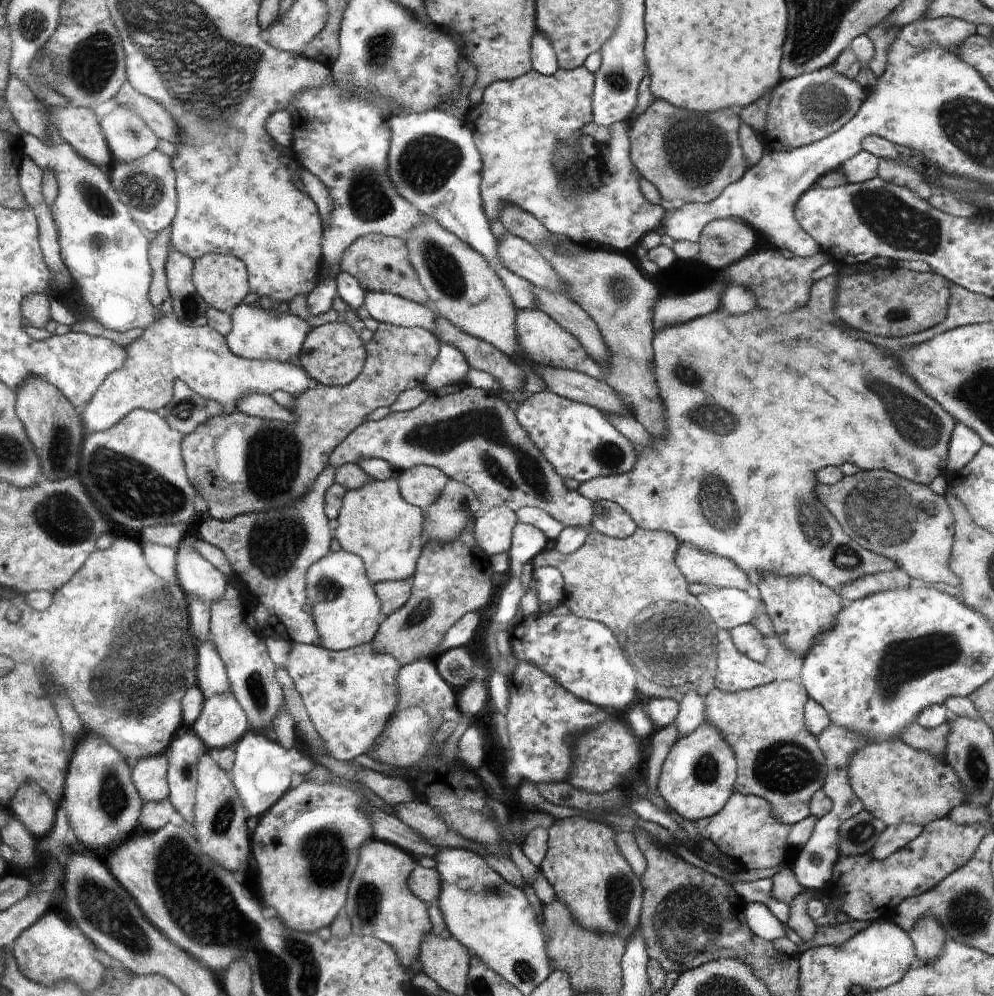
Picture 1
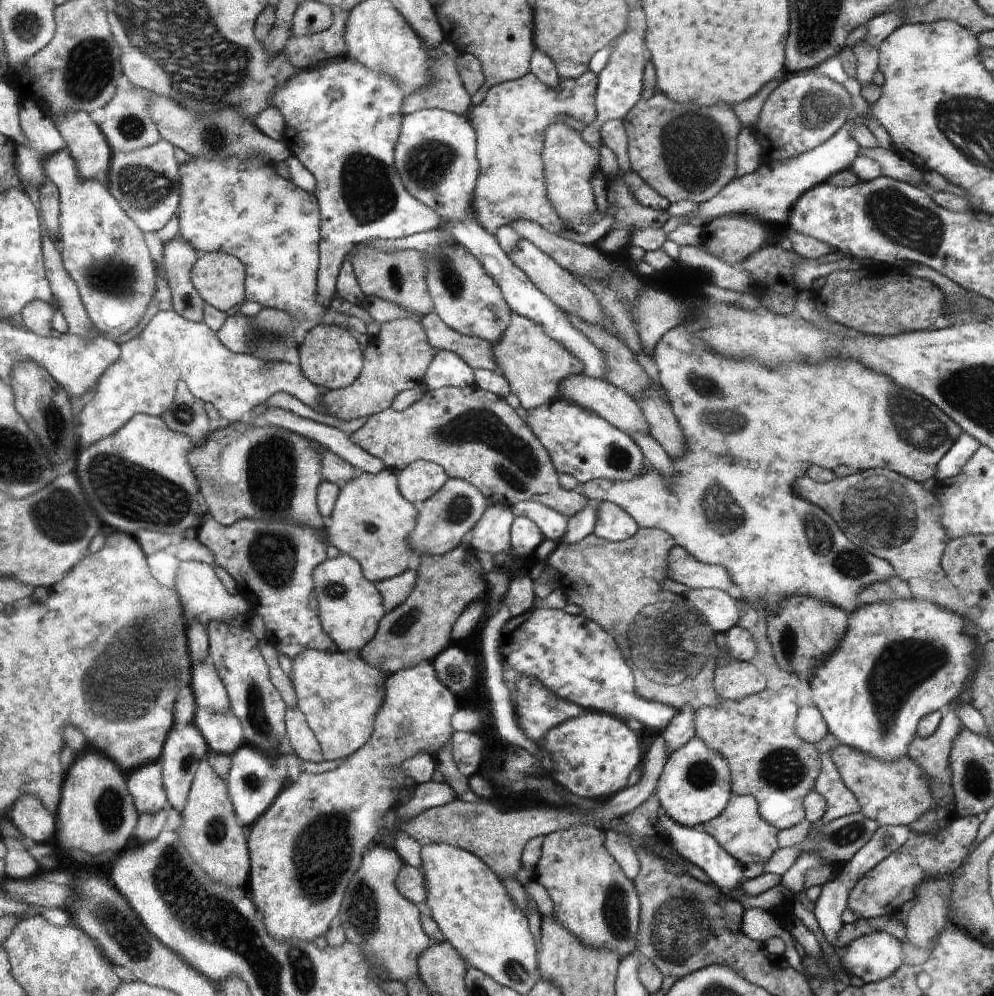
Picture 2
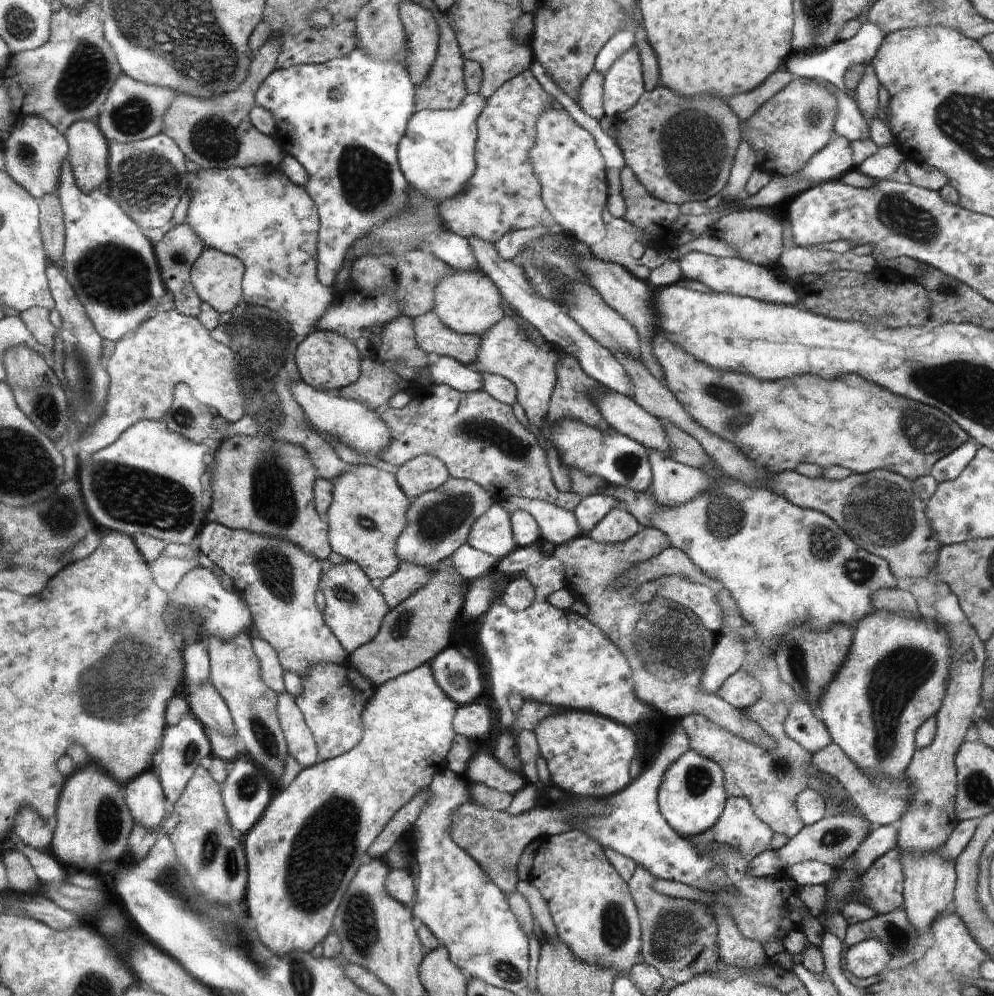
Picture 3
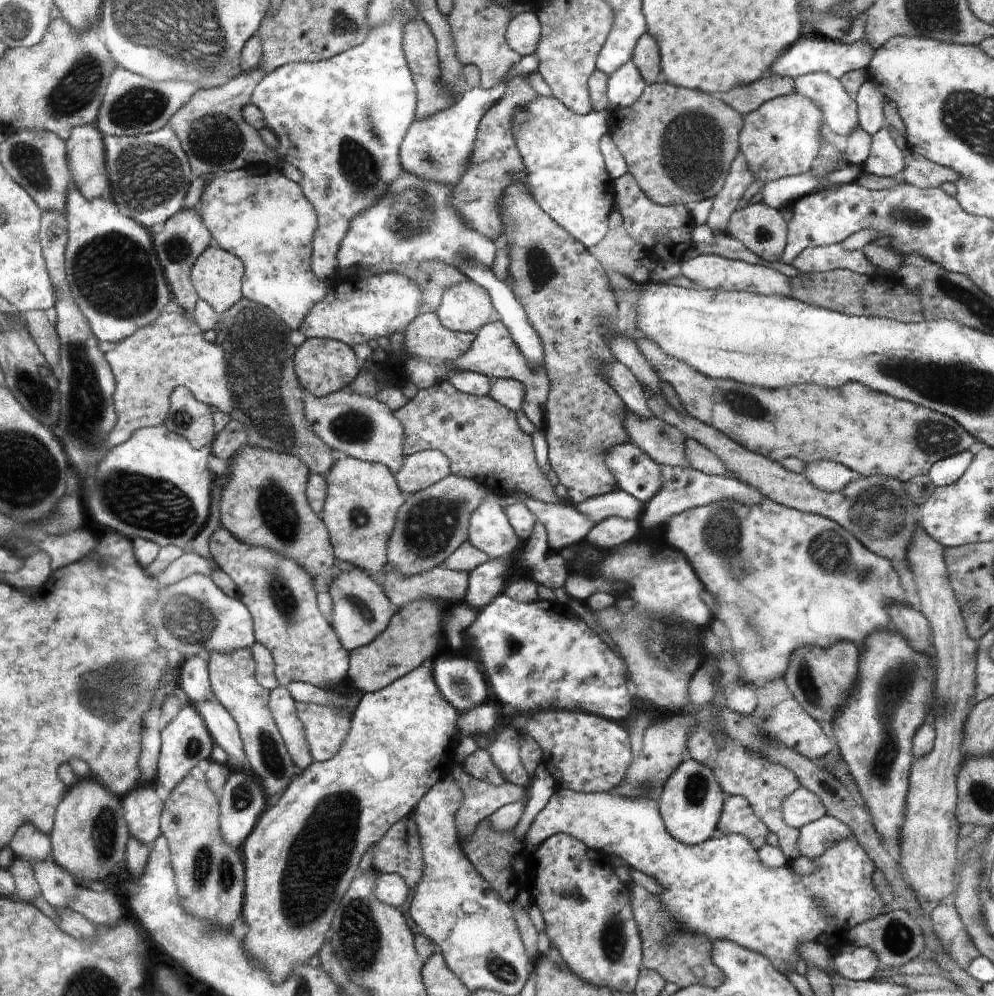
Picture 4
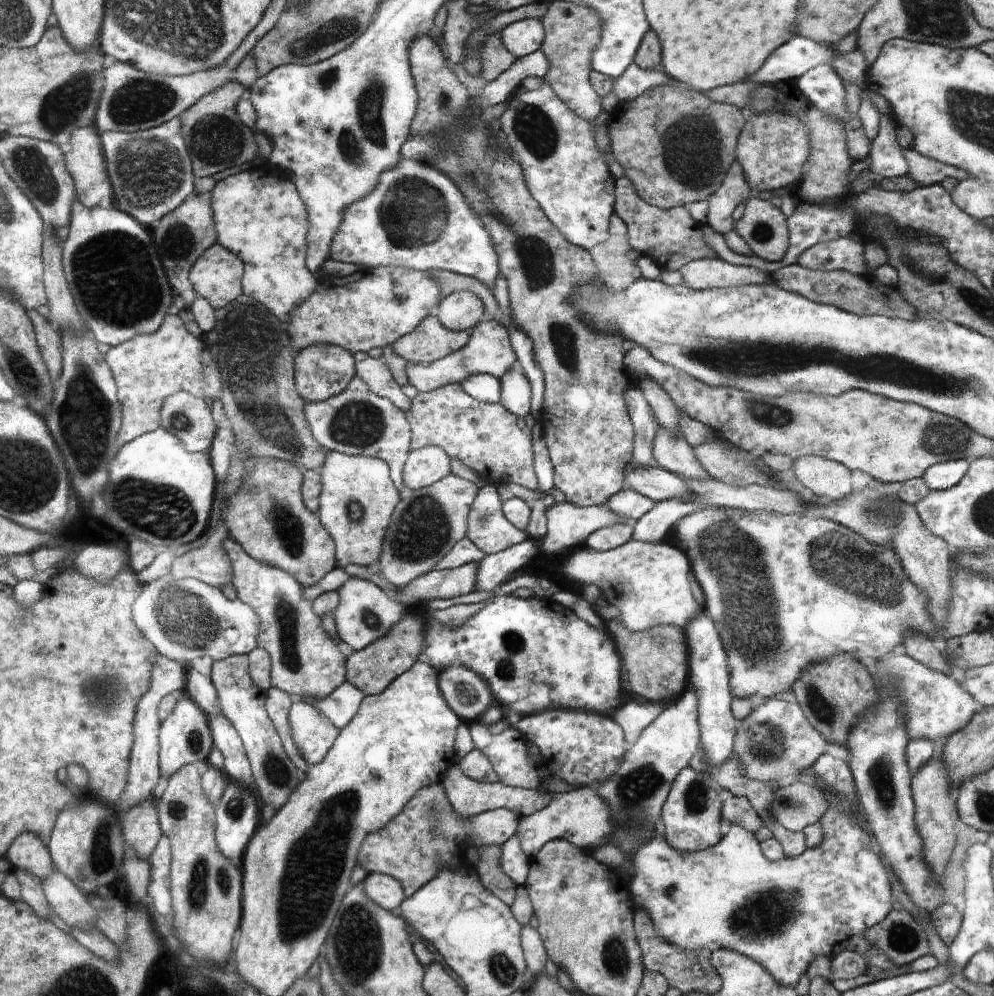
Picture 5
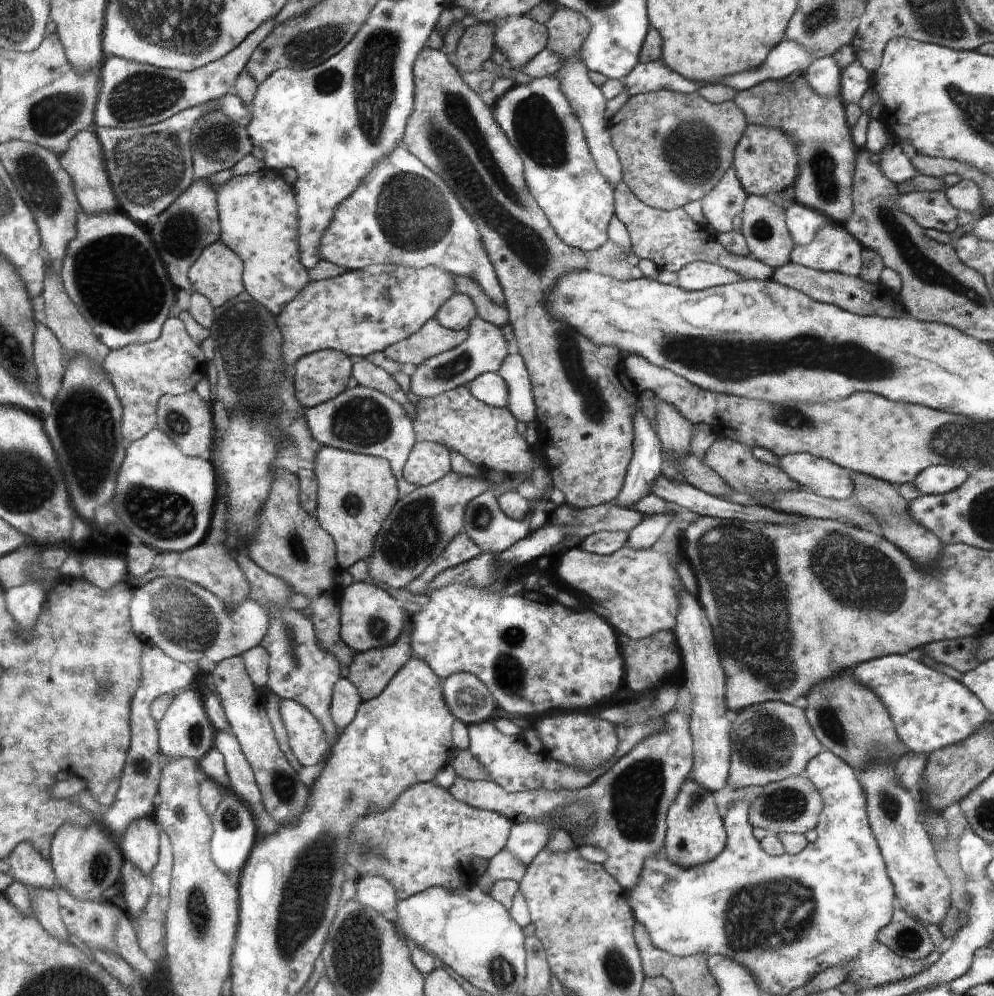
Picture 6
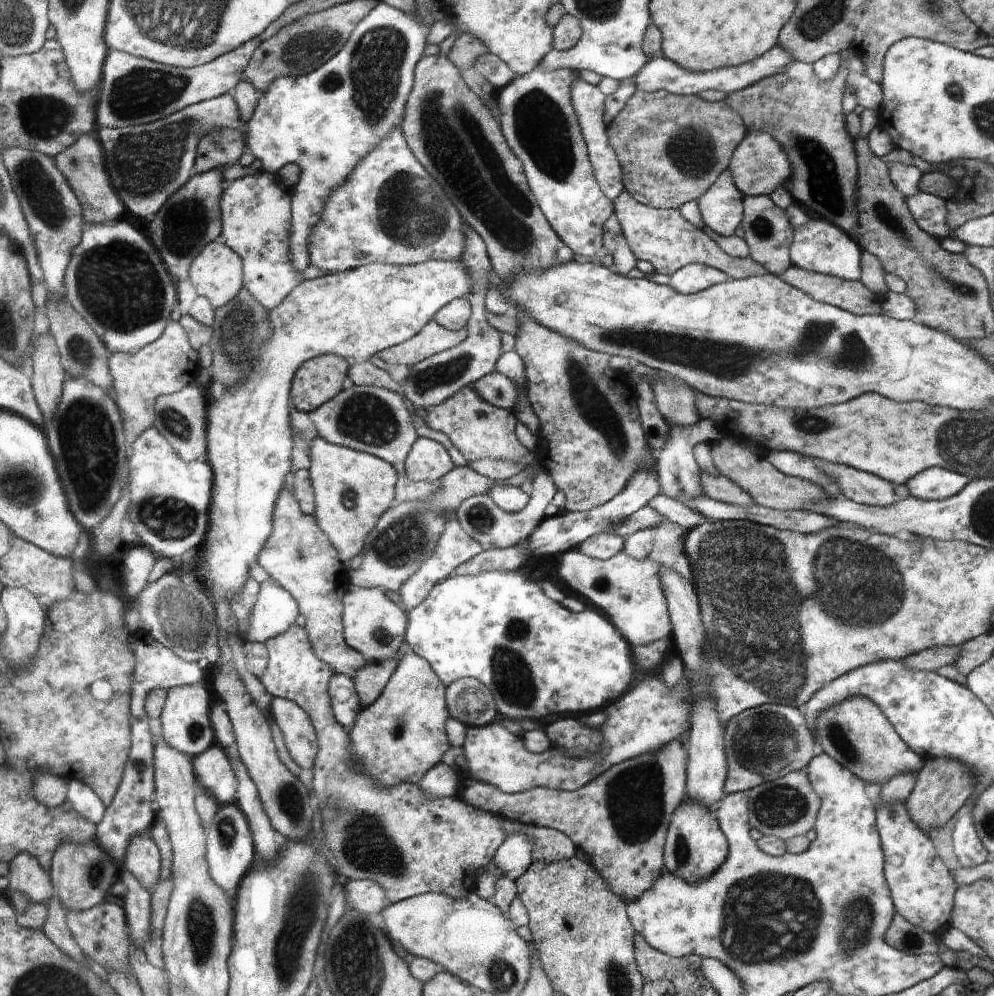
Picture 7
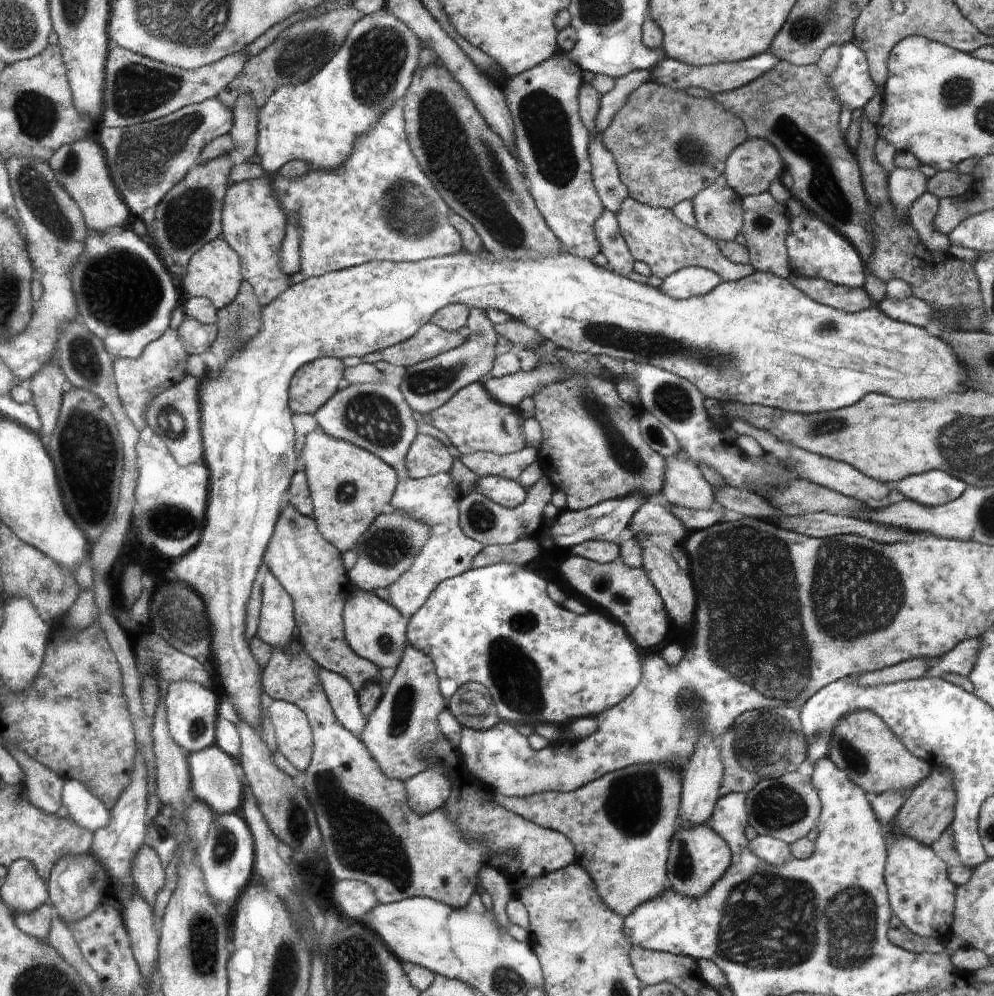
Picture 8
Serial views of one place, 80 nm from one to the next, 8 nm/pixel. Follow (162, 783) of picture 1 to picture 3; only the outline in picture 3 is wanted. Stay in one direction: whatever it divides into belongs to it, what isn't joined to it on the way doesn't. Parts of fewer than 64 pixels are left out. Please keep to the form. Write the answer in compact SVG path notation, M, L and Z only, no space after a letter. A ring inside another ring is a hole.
M151 768L128 781L127 806L138 825L155 829L163 823L166 813L166 797L159 776Z

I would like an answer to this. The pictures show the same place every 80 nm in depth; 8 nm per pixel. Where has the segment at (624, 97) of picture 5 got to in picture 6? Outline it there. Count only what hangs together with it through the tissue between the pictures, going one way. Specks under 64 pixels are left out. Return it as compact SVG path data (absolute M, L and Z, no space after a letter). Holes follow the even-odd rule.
M662 61L640 62L622 81L630 97L659 90L688 94L704 86L685 79L678 72L668 68Z

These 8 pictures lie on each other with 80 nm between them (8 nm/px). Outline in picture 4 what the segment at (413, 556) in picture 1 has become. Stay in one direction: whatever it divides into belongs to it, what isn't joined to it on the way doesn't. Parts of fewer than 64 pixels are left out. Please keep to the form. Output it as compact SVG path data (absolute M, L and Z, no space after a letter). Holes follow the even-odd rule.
M339 455L336 460L326 476L329 492L321 515L330 532L335 558L346 560L370 574L386 571L389 568L388 543L398 509L405 501L403 491L396 486L386 465Z

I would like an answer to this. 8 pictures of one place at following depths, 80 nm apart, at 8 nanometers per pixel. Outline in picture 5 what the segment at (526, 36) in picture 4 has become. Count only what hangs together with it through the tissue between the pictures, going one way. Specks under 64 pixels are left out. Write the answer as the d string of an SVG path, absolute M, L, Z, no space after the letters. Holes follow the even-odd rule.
M537 18L514 21L506 25L501 32L501 39L517 59L542 49L545 36L543 23Z

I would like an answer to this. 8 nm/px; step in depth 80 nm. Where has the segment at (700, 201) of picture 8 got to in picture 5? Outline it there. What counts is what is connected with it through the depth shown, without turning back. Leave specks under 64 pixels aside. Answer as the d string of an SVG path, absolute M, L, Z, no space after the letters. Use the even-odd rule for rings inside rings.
M735 161L728 171L726 180L707 198L707 225L725 235L733 230L735 221L732 212L740 202L752 196L742 165Z

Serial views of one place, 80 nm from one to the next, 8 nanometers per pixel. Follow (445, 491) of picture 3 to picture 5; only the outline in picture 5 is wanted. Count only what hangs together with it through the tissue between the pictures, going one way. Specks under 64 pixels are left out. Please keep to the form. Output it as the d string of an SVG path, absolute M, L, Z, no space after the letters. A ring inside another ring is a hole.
M454 473L422 489L400 491L400 502L396 505L386 529L379 564L382 574L392 586L403 587L415 578L430 572L437 562L446 556L453 546L467 536L467 516L479 488L472 481Z

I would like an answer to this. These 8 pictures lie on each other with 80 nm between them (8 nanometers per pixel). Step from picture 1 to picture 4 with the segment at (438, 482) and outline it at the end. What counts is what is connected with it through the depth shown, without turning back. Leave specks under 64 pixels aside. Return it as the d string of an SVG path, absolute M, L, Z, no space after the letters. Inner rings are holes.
M426 449L404 457L402 466L395 472L400 490L418 493L450 475L448 458L442 451Z

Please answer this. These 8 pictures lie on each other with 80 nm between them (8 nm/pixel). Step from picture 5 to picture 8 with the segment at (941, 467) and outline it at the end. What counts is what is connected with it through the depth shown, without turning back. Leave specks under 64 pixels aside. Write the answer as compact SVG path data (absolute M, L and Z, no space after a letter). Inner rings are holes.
M941 470L909 476L897 482L897 488L906 499L924 506L943 505L954 501L967 490L967 483Z

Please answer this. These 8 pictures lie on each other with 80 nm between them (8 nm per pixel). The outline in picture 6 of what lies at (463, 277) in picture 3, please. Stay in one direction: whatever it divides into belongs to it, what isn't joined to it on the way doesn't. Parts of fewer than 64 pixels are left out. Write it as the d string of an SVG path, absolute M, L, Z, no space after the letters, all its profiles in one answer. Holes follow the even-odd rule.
M456 292L452 298L450 298L442 308L436 314L436 318L439 322L450 330L459 331L459 330L468 330L471 325L472 319L478 314L475 302L465 294Z

